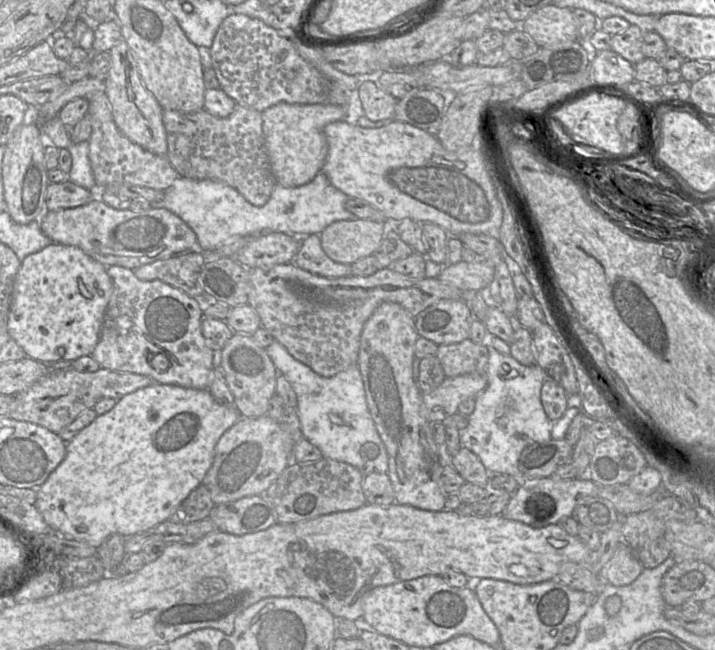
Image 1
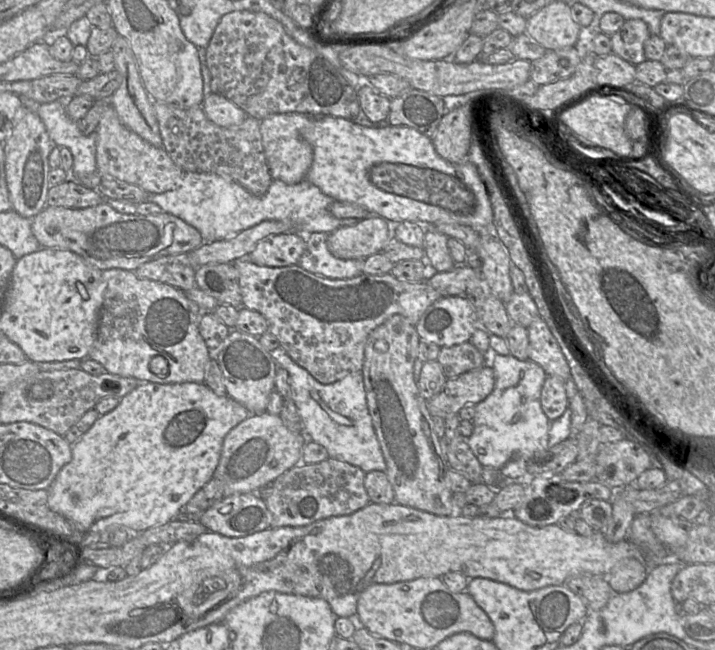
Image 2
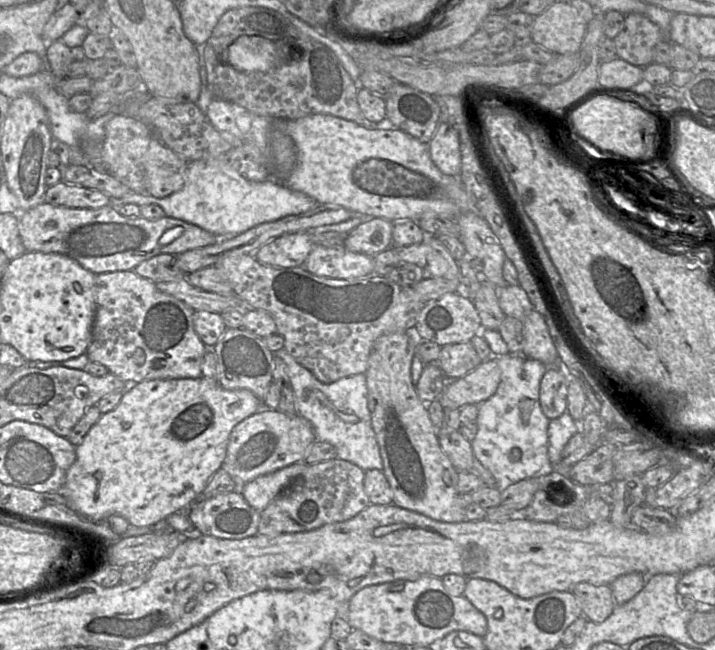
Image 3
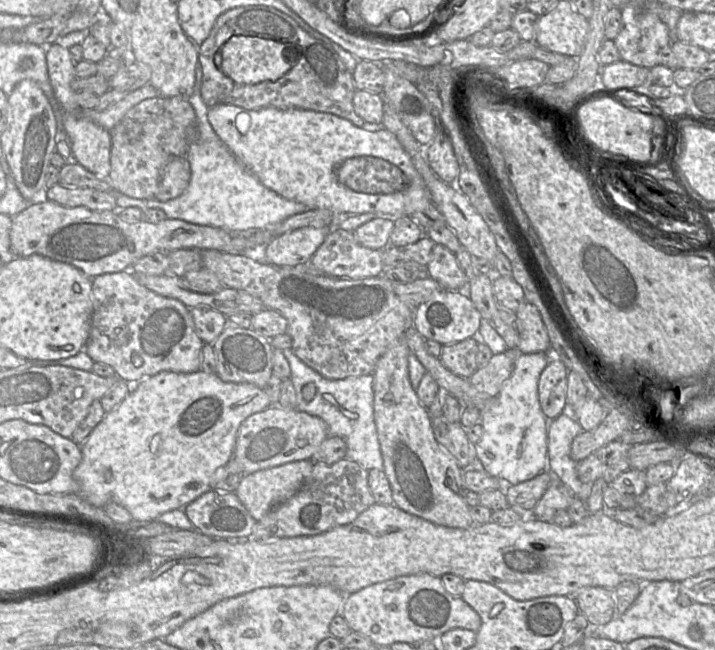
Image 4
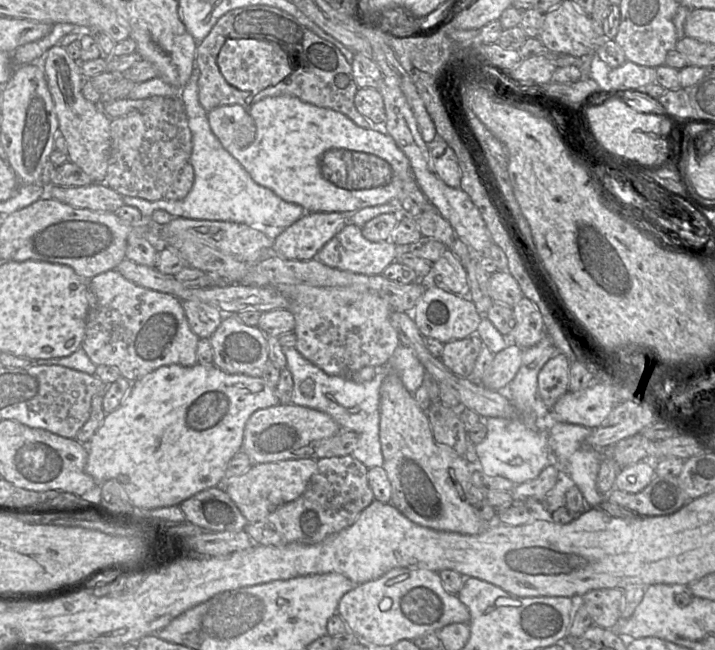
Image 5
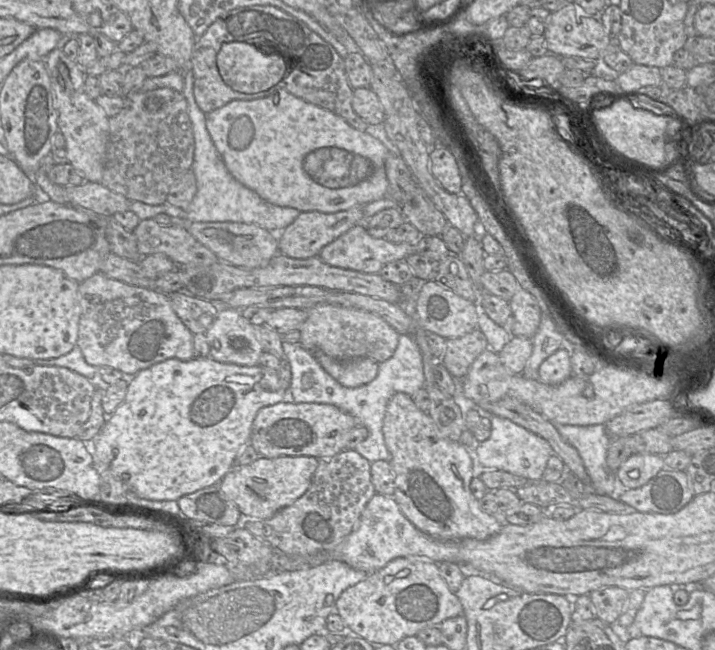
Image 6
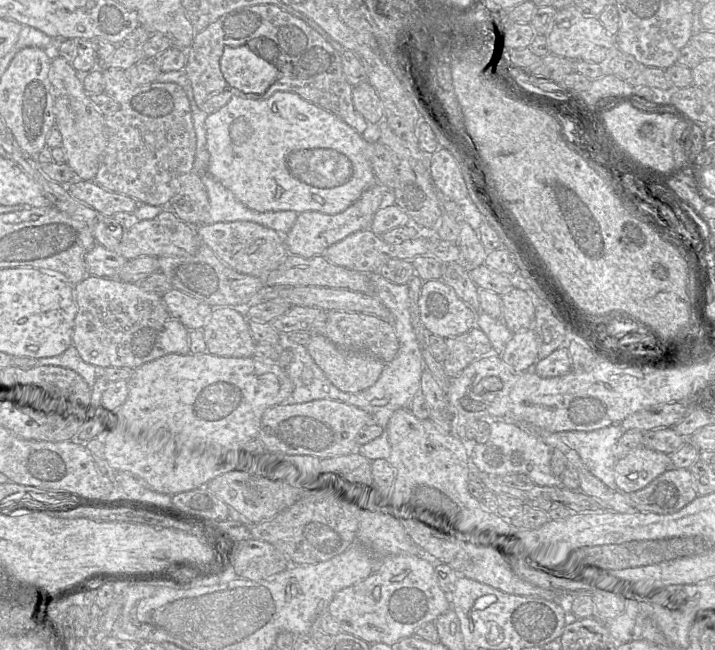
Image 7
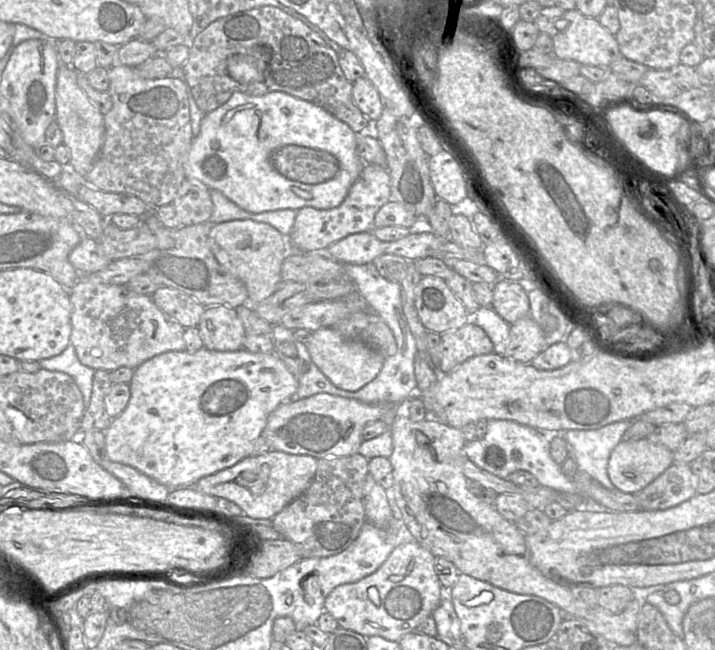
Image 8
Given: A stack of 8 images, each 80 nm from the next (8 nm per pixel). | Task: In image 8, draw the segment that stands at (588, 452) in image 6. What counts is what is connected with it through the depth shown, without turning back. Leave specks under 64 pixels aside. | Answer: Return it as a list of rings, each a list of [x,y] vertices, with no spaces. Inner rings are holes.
[[[621,420],[598,429],[564,432],[578,471],[589,474],[608,490],[616,490],[608,476],[608,461],[612,450],[621,442],[631,424],[630,420]]]

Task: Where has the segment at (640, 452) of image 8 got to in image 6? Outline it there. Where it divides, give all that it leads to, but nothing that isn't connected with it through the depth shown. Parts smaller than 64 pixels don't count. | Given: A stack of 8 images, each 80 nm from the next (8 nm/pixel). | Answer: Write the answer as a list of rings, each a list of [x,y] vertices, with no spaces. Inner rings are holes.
[[[632,454],[615,474],[615,483],[620,491],[645,485],[663,469],[664,458],[654,454]]]

